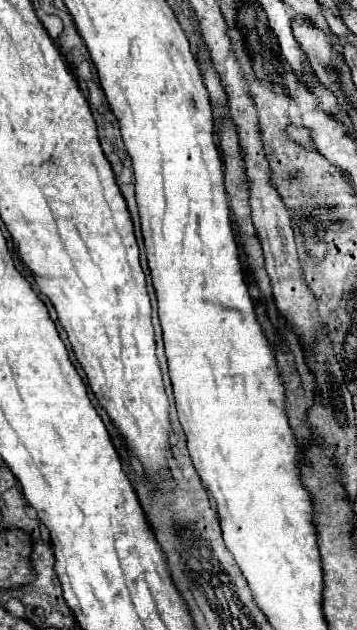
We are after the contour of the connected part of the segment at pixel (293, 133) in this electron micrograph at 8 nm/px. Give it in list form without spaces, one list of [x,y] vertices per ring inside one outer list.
[[[289,124],[289,126],[285,128],[285,132],[287,132],[287,136],[289,136],[293,142],[301,144],[303,148],[313,148],[313,150],[317,150],[317,148],[315,148],[315,142],[313,142],[313,138],[311,138],[311,130],[303,128],[303,124]]]

